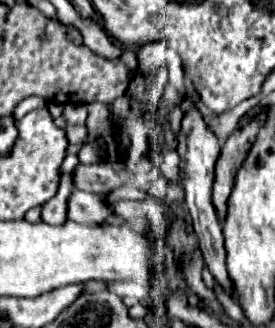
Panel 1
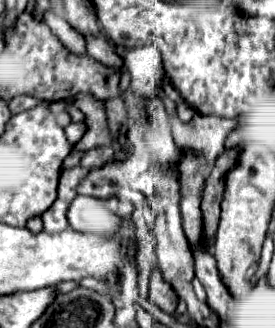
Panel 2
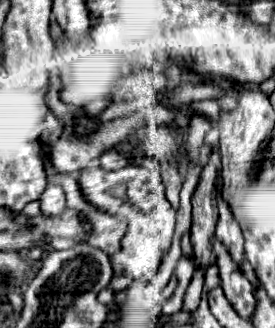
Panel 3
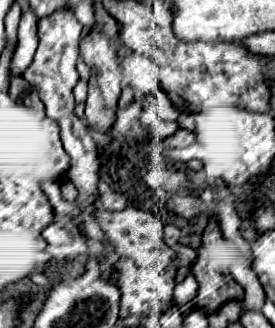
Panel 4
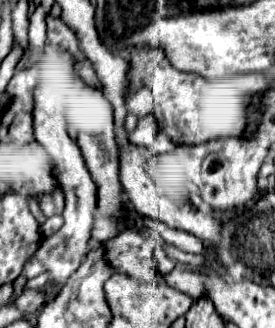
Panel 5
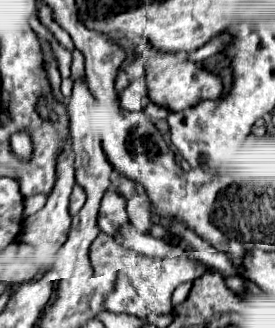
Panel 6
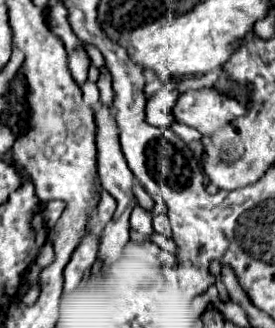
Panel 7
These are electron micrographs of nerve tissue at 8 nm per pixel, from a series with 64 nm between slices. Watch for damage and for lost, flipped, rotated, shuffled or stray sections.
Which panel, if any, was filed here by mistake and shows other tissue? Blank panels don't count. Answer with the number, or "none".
none

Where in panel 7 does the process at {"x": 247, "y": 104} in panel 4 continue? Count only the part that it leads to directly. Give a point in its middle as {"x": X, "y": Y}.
{"x": 203, "y": 109}

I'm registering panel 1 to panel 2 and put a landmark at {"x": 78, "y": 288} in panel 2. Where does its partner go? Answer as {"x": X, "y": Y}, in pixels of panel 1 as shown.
{"x": 89, "y": 286}

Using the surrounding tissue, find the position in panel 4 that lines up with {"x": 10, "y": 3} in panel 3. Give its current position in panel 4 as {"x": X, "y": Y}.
{"x": 35, "y": 45}

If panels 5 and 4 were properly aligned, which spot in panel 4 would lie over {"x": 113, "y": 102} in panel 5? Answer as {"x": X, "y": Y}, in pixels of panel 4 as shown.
{"x": 116, "y": 65}

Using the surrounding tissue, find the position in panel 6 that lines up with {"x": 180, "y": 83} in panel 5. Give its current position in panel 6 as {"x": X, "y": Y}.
{"x": 171, "y": 56}

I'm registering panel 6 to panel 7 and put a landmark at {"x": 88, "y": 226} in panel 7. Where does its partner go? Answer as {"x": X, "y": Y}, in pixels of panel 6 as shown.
{"x": 58, "y": 218}

